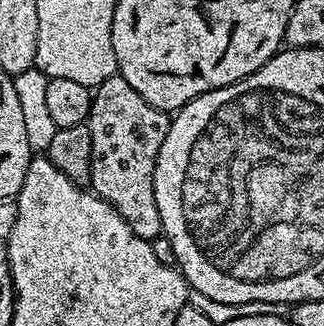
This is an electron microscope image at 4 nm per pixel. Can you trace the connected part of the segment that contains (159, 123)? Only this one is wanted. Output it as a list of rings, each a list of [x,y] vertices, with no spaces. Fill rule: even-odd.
[[[119,73],[111,75],[102,85],[94,88],[92,108],[88,114],[87,126],[90,129],[90,145],[92,146],[92,160],[90,161],[91,190],[106,200],[114,210],[138,233],[138,237],[149,241],[161,238],[164,226],[162,217],[158,217],[158,201],[154,201],[154,165],[158,161],[158,149],[162,141],[166,141],[166,133],[170,122],[169,112],[159,111],[138,89],[130,86]]]

